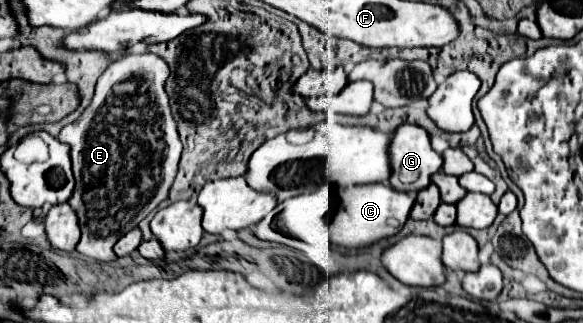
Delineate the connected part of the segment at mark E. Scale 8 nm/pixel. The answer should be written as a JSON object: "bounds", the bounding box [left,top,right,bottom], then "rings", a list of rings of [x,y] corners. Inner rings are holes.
{"bounds":[59,53,183,259],"rings":[[[153,53],[123,55],[99,77],[95,95],[81,117],[59,133],[59,139],[71,145],[75,189],[69,205],[79,217],[81,241],[77,251],[85,257],[117,259],[113,245],[169,195],[183,145],[163,87],[167,77],[169,67],[161,57]],[[123,81],[137,81],[139,95],[115,97],[113,87]]]}

